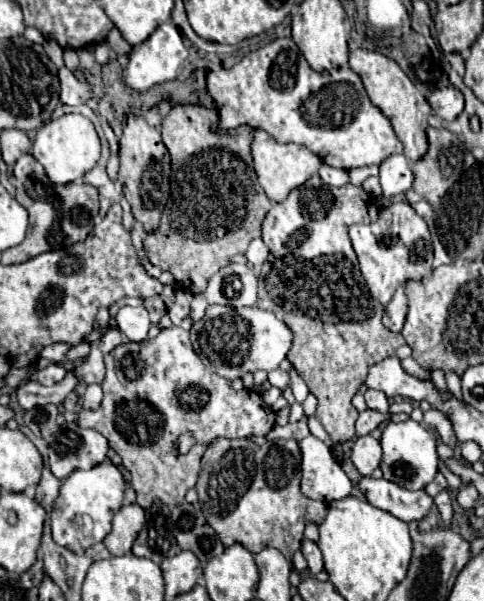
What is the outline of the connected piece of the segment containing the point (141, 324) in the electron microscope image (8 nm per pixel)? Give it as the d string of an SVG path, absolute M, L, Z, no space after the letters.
M122 307L116 315L116 321L118 321L120 331L130 341L144 341L148 337L150 319L144 307Z

